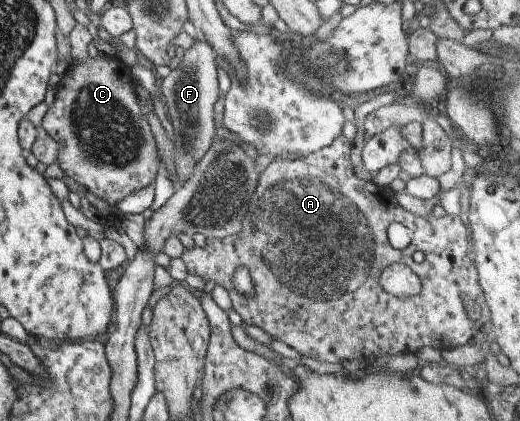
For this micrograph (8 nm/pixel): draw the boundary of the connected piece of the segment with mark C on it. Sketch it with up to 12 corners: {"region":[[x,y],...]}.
{"region":[[131,68],[62,75],[41,126],[62,171],[117,208],[162,162]]}

